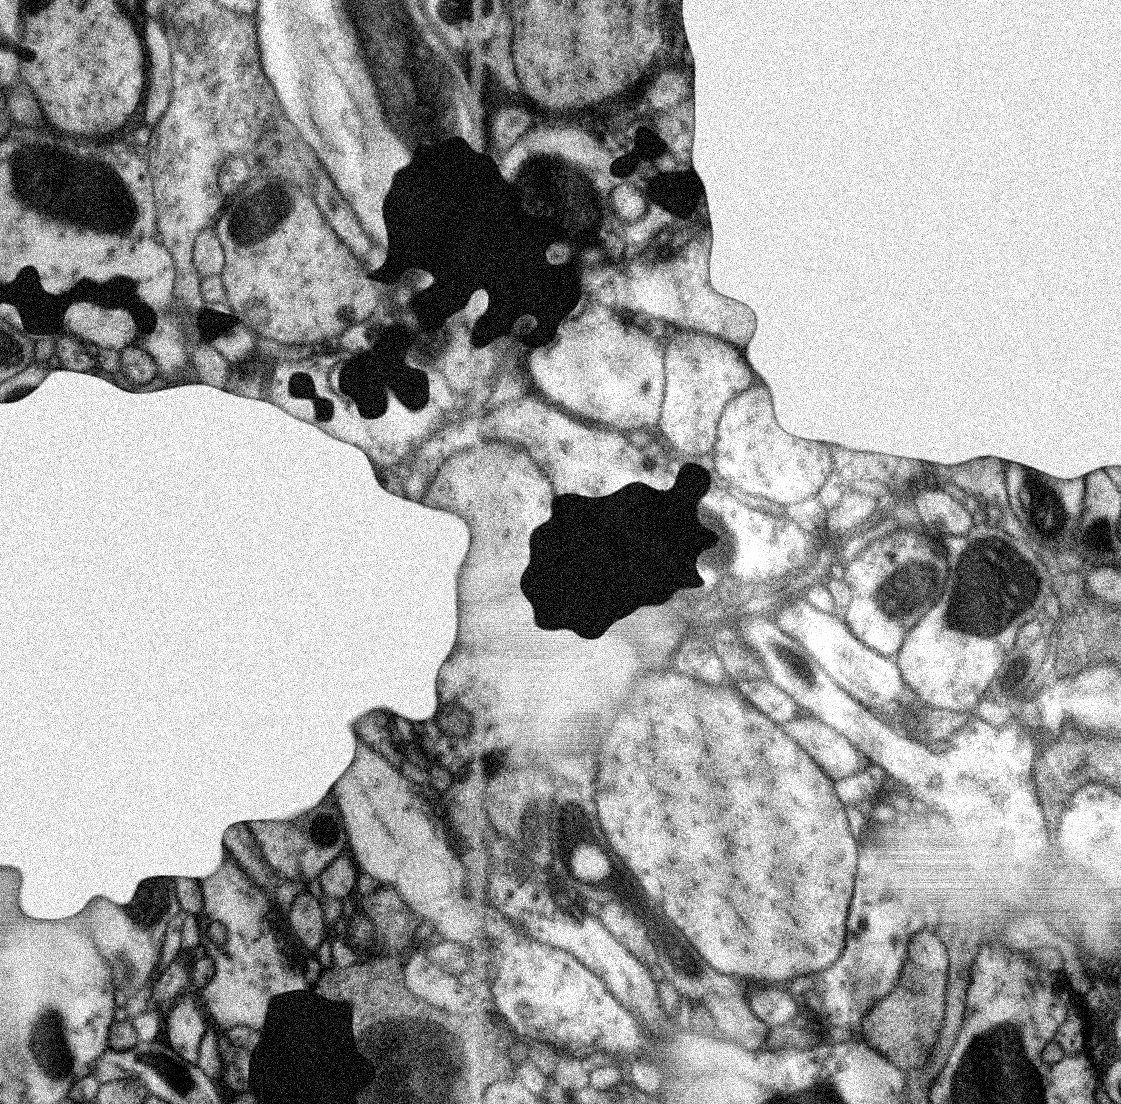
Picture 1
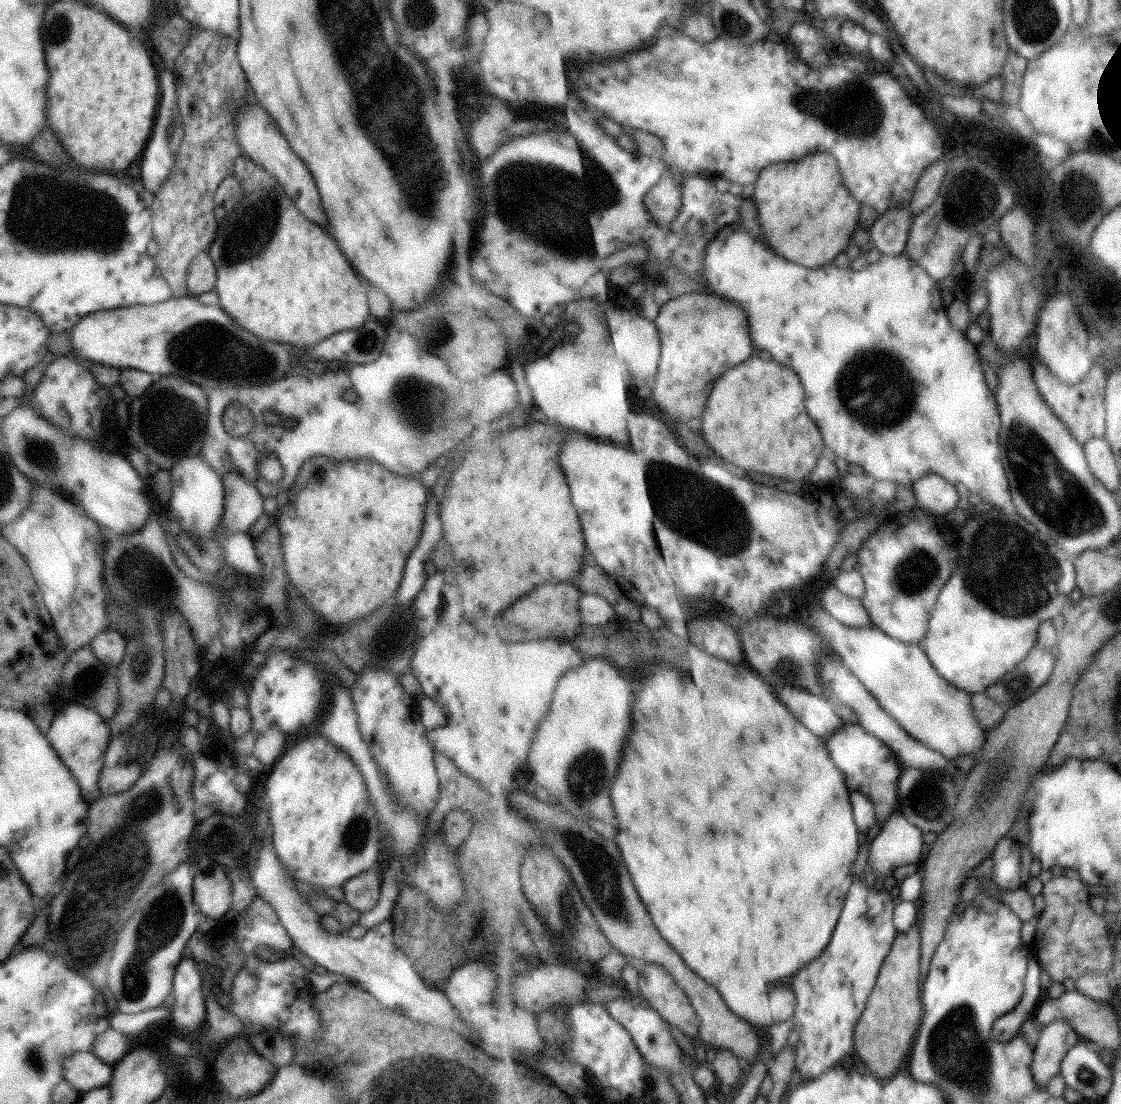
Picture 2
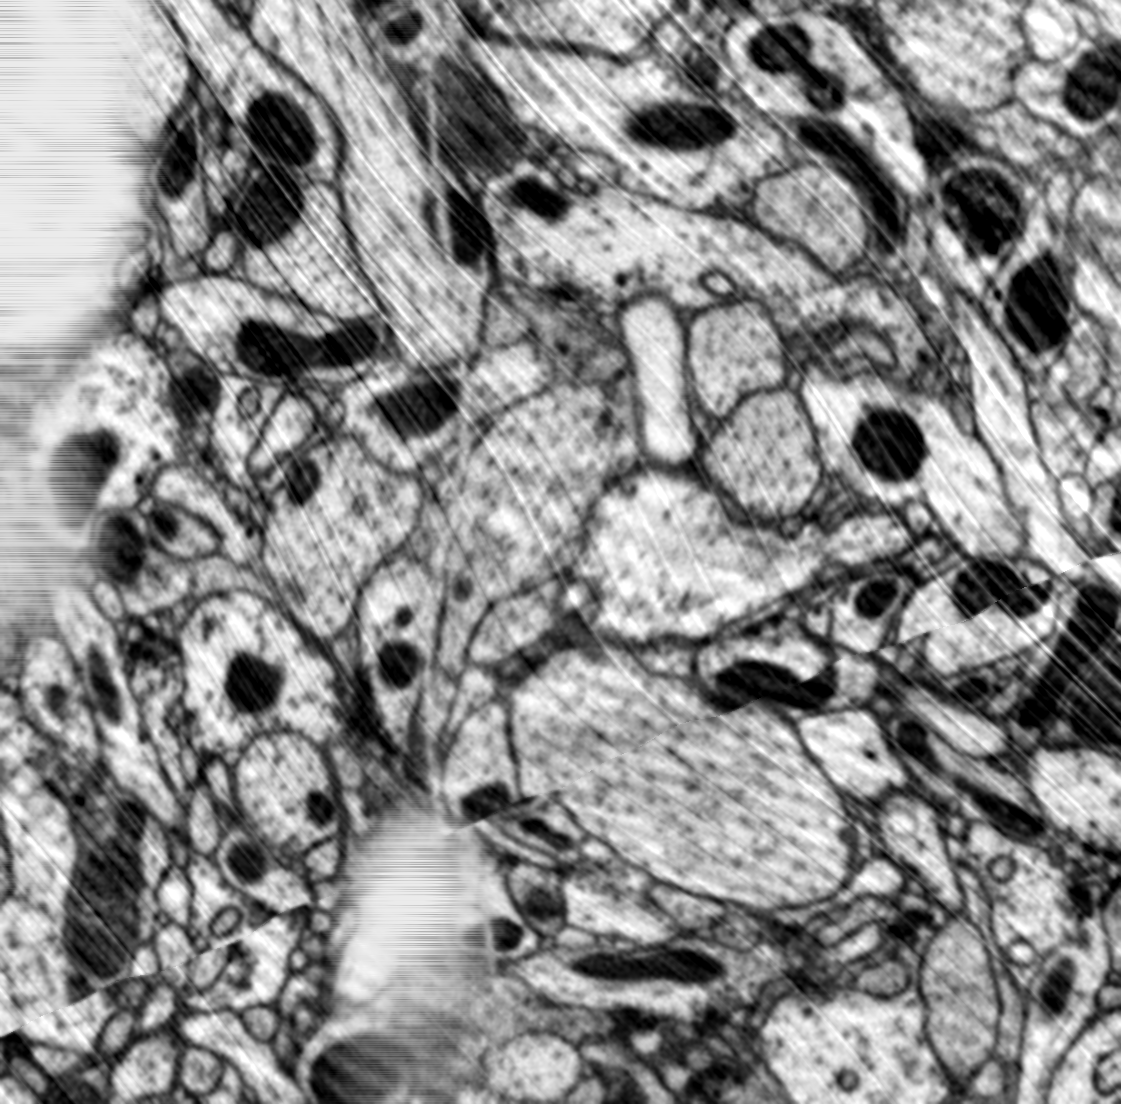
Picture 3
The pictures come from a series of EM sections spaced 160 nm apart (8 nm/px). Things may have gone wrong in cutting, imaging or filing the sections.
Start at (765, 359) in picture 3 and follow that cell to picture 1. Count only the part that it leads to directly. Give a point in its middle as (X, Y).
(704, 374)

